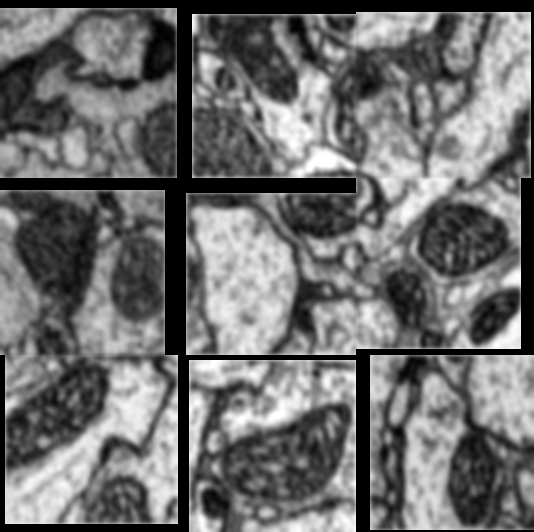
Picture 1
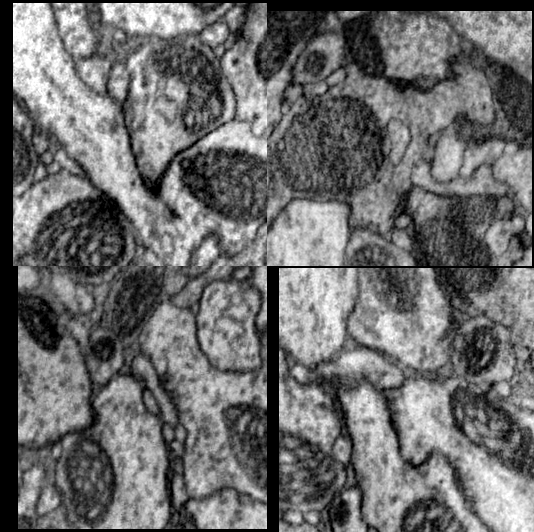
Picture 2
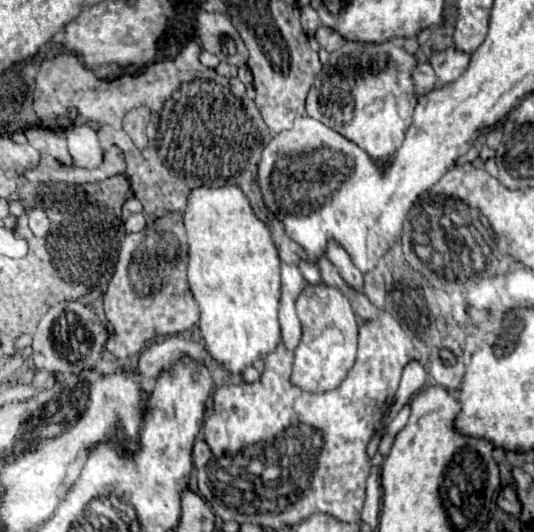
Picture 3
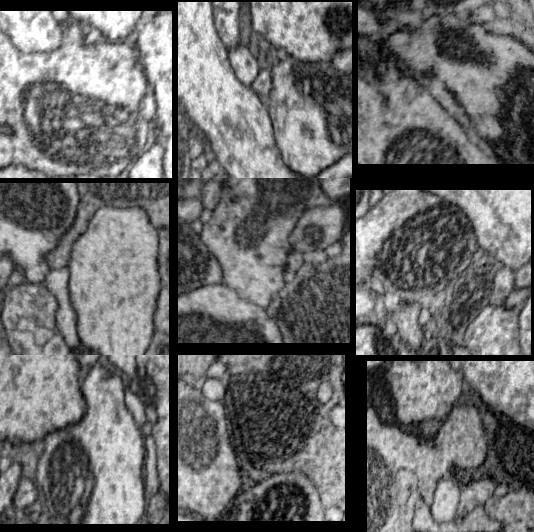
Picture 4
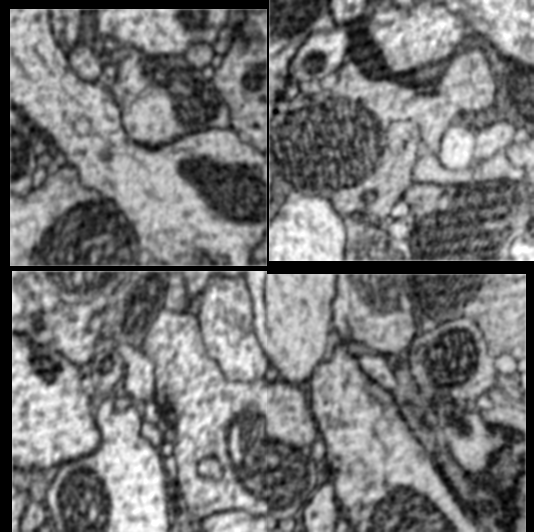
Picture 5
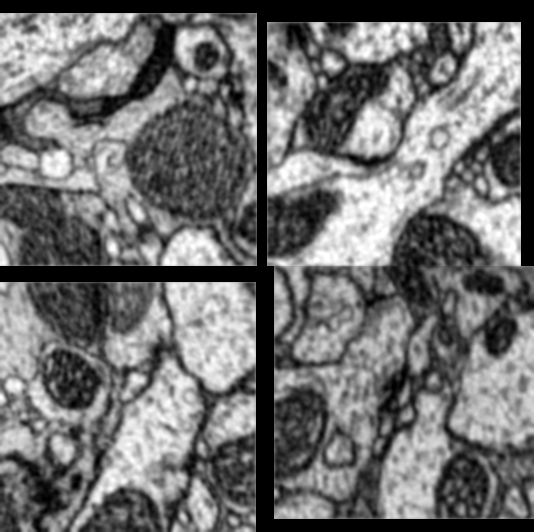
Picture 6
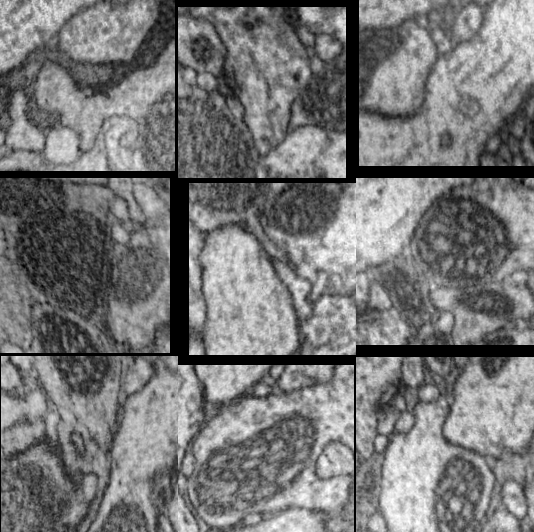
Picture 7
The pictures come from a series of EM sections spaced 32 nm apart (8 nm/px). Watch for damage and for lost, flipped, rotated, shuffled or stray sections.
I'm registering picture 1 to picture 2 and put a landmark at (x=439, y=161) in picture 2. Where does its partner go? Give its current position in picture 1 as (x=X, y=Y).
(x=81, y=150)

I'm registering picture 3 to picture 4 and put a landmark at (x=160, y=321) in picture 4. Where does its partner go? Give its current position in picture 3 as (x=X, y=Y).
(x=191, y=313)

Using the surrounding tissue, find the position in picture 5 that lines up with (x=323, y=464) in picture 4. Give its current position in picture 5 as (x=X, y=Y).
(x=491, y=314)

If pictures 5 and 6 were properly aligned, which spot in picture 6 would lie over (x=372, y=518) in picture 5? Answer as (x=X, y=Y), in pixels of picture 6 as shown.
(x=156, y=515)

